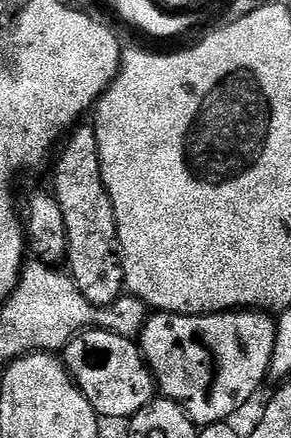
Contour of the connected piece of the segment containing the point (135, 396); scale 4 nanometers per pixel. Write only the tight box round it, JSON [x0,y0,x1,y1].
[63,327,155,422]

